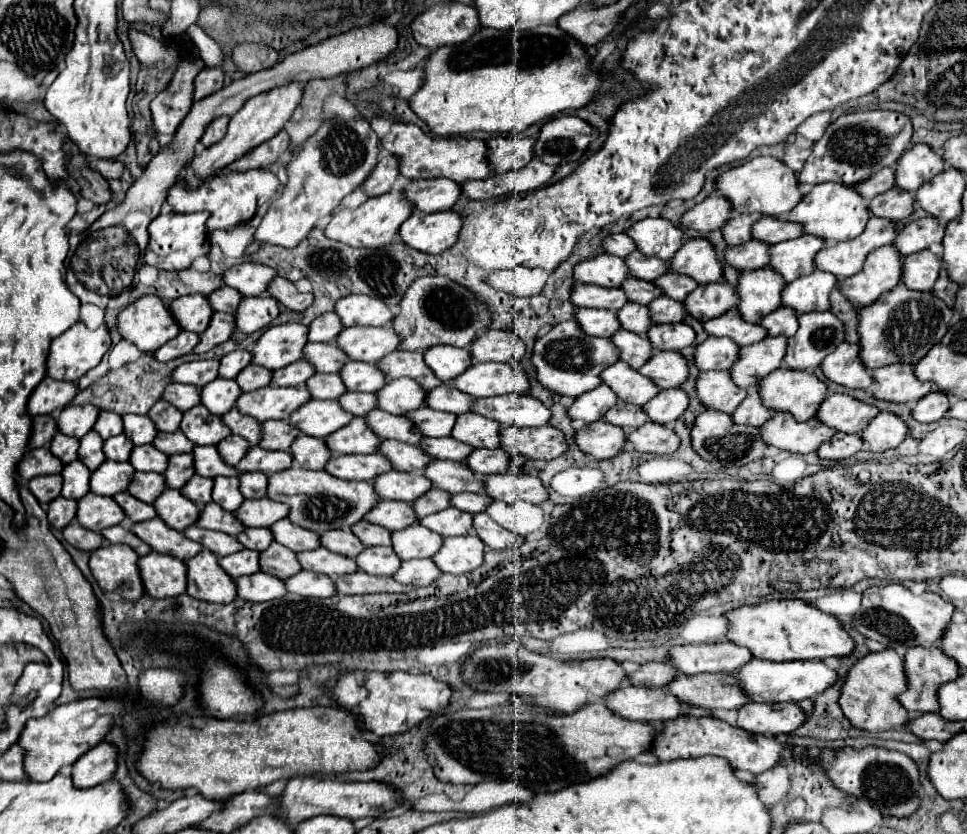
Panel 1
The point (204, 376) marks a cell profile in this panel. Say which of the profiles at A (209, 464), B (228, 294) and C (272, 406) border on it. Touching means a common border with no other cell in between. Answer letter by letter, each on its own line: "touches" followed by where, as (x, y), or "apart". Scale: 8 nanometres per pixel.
A: apart
B: apart
C: apart

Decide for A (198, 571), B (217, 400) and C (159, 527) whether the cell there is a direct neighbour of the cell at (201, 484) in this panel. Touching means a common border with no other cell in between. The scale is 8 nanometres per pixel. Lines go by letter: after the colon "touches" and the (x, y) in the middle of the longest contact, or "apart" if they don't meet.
A: apart
B: apart
C: apart

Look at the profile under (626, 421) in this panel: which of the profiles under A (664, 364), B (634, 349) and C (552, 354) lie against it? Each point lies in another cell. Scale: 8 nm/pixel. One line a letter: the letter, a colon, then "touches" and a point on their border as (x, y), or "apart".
A: apart
B: apart
C: apart

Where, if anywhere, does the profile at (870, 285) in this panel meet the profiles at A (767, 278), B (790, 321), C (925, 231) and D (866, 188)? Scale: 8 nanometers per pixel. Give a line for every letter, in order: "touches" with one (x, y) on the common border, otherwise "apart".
A: apart
B: apart
C: touches (897, 249)
D: apart

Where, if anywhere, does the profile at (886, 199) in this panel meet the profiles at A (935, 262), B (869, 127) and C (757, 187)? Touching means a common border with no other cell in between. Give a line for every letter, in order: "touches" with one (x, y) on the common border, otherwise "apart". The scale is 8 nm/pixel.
A: apart
B: apart
C: apart

